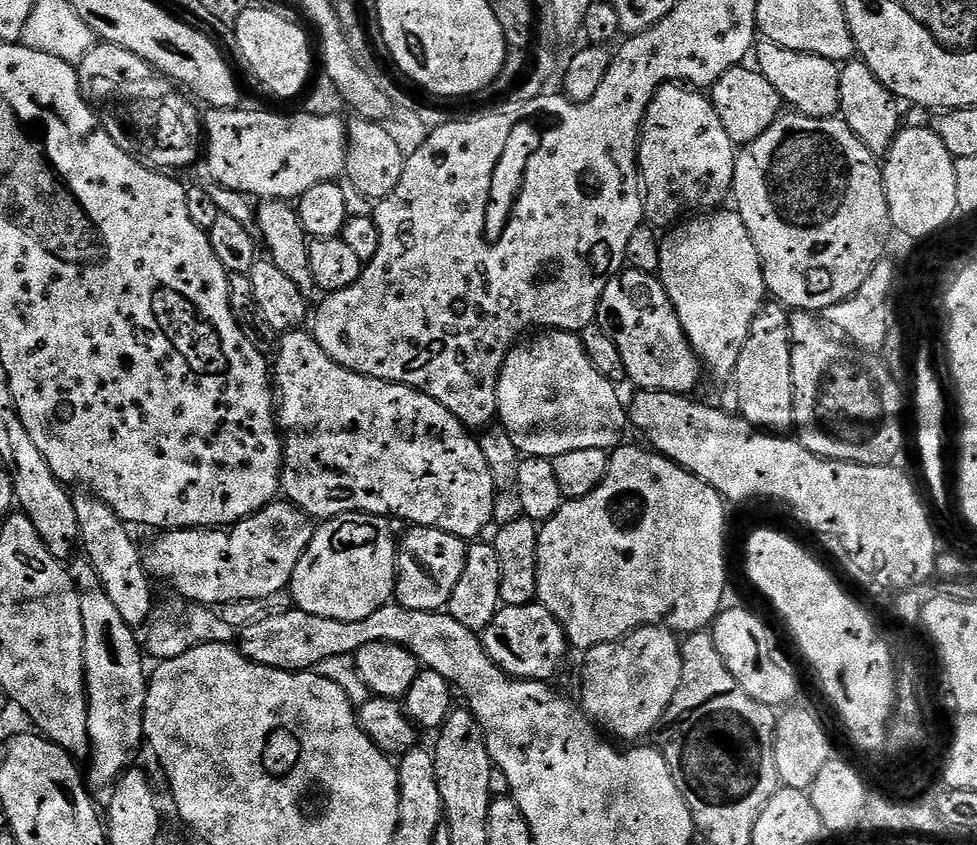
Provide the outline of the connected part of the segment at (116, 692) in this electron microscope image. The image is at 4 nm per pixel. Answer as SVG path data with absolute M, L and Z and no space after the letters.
M79 559L71 561L70 571L78 594L78 607L82 610L84 631L84 690L88 693L88 747L90 761L92 760L88 772L86 768L86 780L93 789L107 789L115 785L116 781L133 767L132 759L135 758L140 744L142 748L145 743L144 707L149 677L146 675L146 668L144 672L146 656L137 633L123 620L122 614L118 614L118 609L111 604L106 590L102 590L102 578L98 578L98 570L94 570L88 559Z

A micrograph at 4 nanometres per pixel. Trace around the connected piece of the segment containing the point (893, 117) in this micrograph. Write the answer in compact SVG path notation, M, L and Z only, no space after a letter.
M852 58L840 70L840 110L839 115L854 134L878 158L890 150L896 133L902 127L897 97L870 70L870 66L859 58Z

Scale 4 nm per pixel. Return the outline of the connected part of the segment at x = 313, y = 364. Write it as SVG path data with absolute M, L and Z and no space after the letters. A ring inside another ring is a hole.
M308 330L283 333L279 337L275 356L274 388L278 393L278 427L284 442L284 466L280 470L280 487L289 504L295 504L308 516L320 522L332 520L347 512L365 512L371 516L395 518L397 521L409 520L407 522L409 525L418 528L437 528L446 534L454 534L465 542L475 541L479 537L476 535L487 524L493 523L494 498L498 489L490 472L490 466L486 462L486 454L483 453L479 439L465 428L458 417L450 414L446 406L434 402L434 398L430 398L425 392L408 388L404 384L391 384L389 380L370 378L338 366L338 362L334 362L330 354L326 354L326 350L318 346L318 342Z

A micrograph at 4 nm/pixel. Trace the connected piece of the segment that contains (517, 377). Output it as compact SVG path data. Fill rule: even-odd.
M544 330L533 336L536 336L533 340L525 339L509 350L498 378L498 420L511 442L514 442L519 455L524 458L551 458L558 454L570 454L570 450L607 451L617 447L621 443L624 428L627 429L628 426L627 409L620 400L617 387L603 378L594 367L585 352L583 339L574 332L555 330Z

